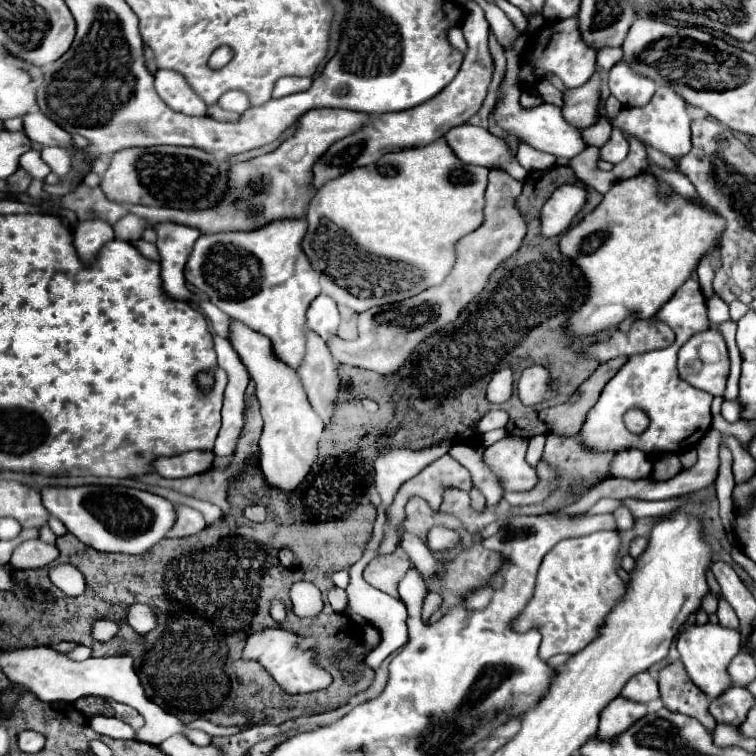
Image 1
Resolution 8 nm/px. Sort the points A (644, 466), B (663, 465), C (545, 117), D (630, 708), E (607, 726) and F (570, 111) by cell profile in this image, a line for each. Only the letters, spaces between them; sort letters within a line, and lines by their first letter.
A
B
C
D E
F

